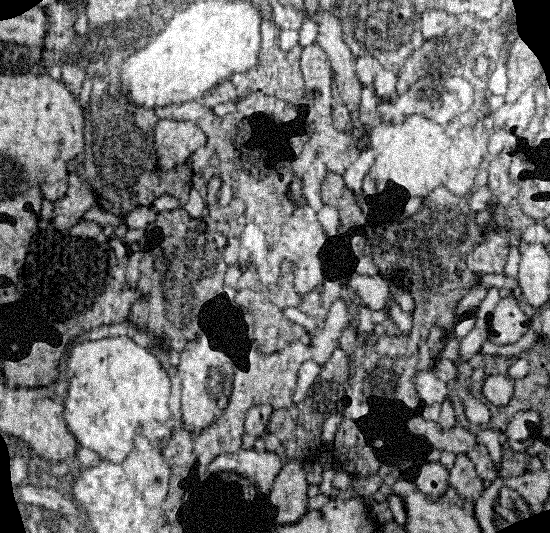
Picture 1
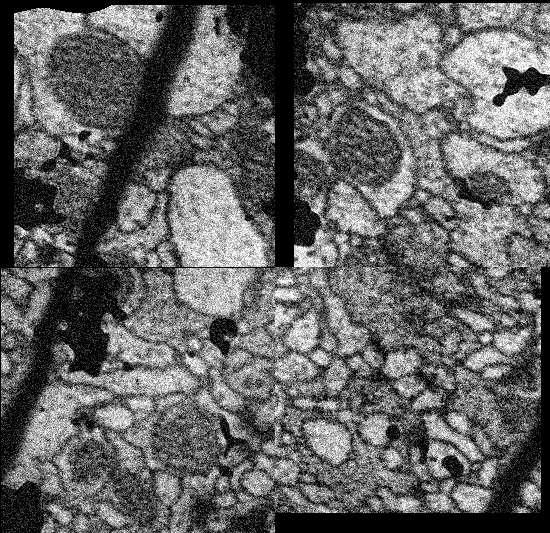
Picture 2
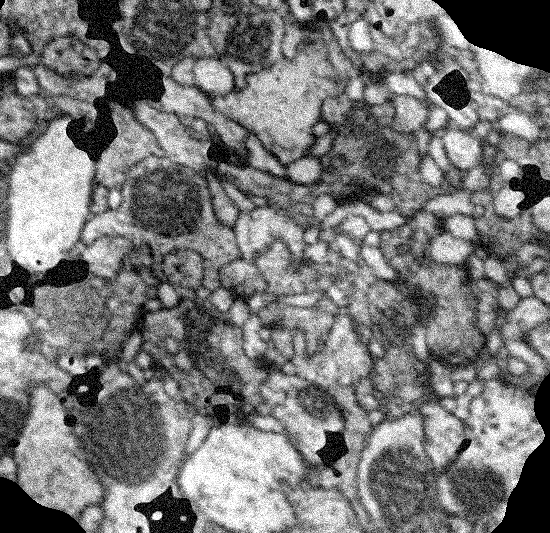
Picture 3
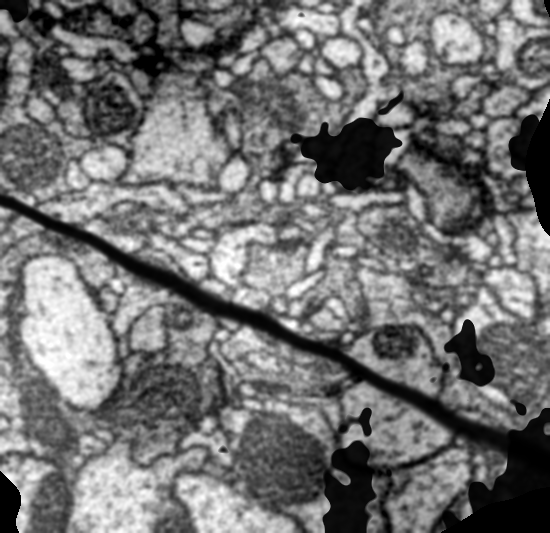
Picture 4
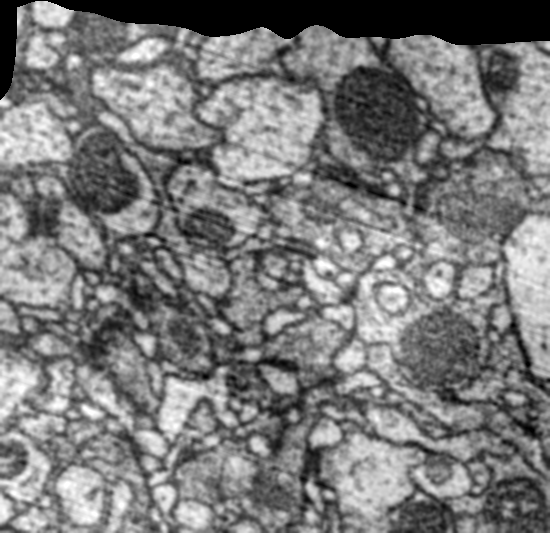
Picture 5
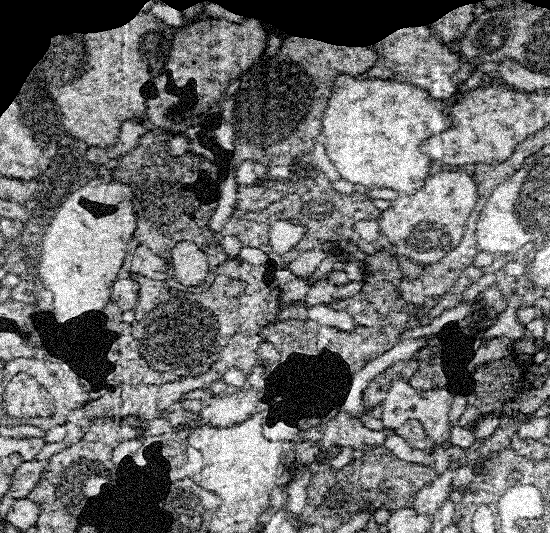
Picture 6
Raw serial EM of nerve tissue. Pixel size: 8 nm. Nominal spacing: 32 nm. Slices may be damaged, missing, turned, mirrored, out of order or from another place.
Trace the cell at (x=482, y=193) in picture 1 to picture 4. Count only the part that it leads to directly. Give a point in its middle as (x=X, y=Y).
(x=219, y=75)

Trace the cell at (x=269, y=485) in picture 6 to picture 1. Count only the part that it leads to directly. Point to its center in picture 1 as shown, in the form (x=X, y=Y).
(x=416, y=156)

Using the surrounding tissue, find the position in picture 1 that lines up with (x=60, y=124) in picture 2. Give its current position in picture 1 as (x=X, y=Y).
(x=118, y=294)

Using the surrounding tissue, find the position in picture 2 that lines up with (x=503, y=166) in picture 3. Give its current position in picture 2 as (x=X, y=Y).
(x=399, y=461)

